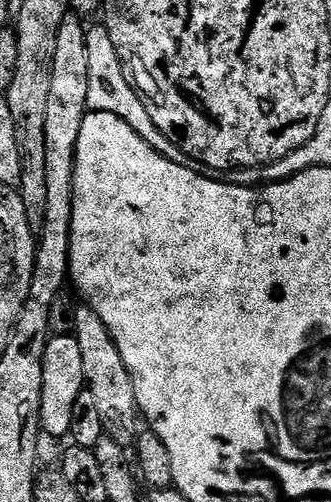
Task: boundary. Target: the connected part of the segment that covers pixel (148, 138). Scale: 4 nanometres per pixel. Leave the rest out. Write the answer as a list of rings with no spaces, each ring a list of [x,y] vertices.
[[[97,26],[97,28],[90,27],[88,29],[87,59],[89,111],[115,114],[115,118],[123,118],[123,122],[127,122],[127,126],[131,126],[131,130],[135,130],[135,134],[139,134],[139,138],[143,138],[143,142],[147,142],[147,146],[159,150],[159,154],[163,154],[171,162],[175,162],[175,166],[194,167],[193,159],[187,154],[183,154],[183,150],[179,150],[179,146],[175,146],[175,142],[171,142],[165,137],[163,130],[159,130],[159,126],[155,126],[155,122],[151,122],[151,114],[147,114],[147,106],[142,102],[141,95],[135,91],[133,84],[125,77],[125,71],[119,62],[119,54],[115,54],[115,42],[111,42],[111,34],[107,34],[105,27]]]

